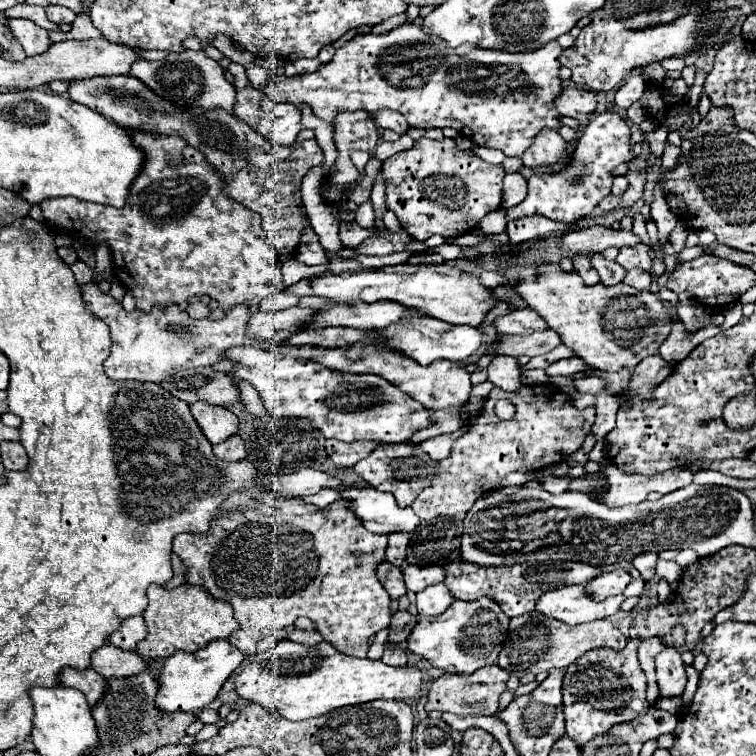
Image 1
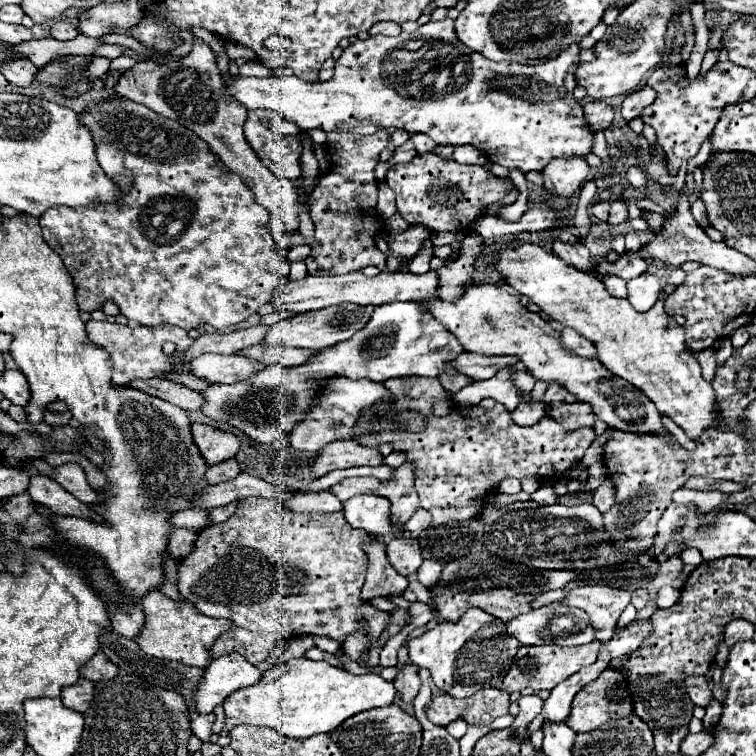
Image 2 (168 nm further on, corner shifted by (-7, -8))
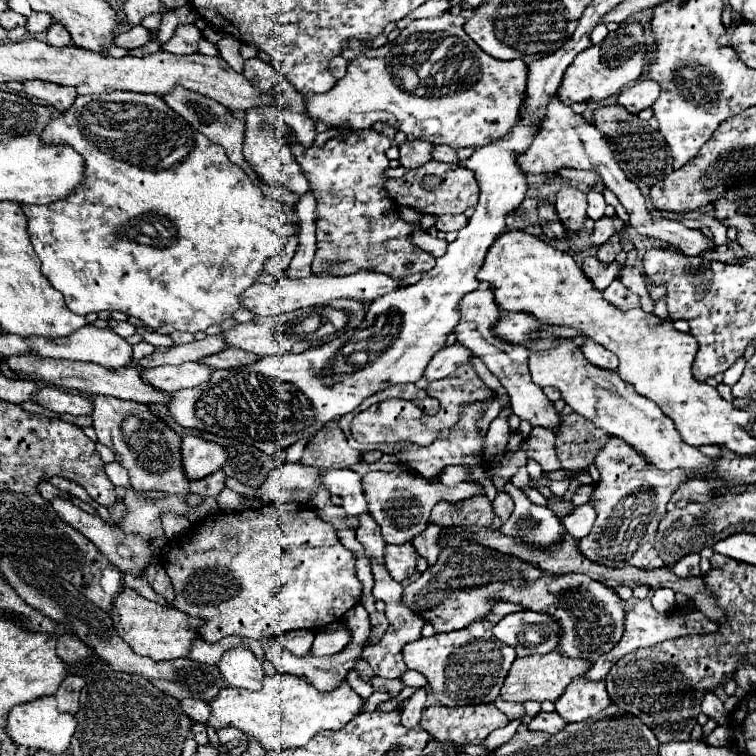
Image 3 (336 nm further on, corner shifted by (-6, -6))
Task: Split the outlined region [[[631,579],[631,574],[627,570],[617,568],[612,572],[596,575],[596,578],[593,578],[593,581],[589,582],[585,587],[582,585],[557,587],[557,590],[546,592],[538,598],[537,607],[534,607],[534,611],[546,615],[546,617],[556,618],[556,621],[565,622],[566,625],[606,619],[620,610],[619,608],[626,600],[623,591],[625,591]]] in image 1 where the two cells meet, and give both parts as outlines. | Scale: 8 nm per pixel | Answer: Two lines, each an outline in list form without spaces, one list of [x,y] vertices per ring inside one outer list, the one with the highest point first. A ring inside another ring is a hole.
[[[617,568],[612,572],[596,575],[596,578],[593,578],[584,589],[590,592],[594,601],[604,601],[605,598],[622,594],[631,579],[631,574],[627,570]]]
[[[570,585],[557,587],[557,590],[541,595],[534,611],[556,618],[556,621],[565,622],[566,625],[576,625],[613,616],[625,600],[622,593],[604,601],[594,601],[582,585]]]

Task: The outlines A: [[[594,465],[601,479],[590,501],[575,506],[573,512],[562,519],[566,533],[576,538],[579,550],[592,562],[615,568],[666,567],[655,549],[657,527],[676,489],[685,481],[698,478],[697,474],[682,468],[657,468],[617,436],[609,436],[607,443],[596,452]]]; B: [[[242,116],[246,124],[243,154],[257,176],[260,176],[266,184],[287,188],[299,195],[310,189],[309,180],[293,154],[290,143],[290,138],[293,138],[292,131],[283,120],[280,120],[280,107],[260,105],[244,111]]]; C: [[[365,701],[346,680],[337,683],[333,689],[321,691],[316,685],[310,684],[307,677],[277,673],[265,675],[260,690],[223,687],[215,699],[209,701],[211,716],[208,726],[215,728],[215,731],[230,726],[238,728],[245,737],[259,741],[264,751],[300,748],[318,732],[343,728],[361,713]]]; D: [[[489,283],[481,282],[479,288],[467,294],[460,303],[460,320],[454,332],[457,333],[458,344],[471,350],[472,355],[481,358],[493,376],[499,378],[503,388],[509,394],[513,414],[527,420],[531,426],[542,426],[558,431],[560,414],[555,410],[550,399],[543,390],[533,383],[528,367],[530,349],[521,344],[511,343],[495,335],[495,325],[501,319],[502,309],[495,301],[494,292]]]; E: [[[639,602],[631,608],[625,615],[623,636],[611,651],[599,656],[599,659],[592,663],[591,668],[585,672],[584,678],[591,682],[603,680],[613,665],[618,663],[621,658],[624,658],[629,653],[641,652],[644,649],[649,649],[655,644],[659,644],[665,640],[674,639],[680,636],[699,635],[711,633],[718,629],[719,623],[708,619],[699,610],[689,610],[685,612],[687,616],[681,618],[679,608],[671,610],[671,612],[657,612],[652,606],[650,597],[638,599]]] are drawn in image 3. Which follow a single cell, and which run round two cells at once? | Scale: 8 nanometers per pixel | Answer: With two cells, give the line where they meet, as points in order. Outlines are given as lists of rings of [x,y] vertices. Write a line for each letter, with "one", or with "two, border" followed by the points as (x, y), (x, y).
A: two, border (589, 501), (595, 508), (594, 522), (590, 530), (577, 540)
B: one
C: one
D: one
E: one

